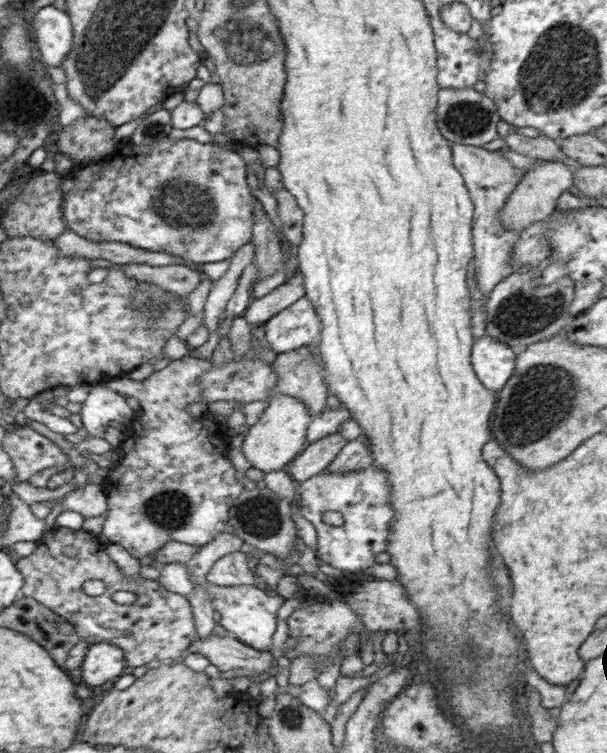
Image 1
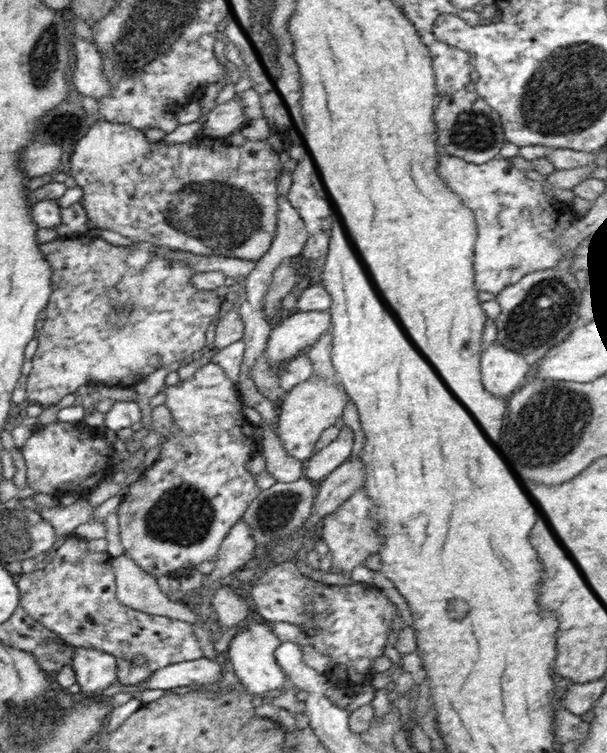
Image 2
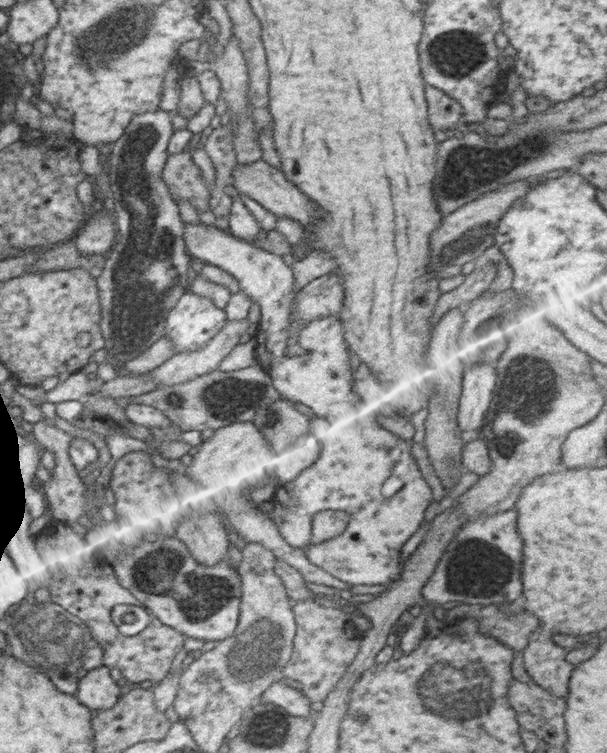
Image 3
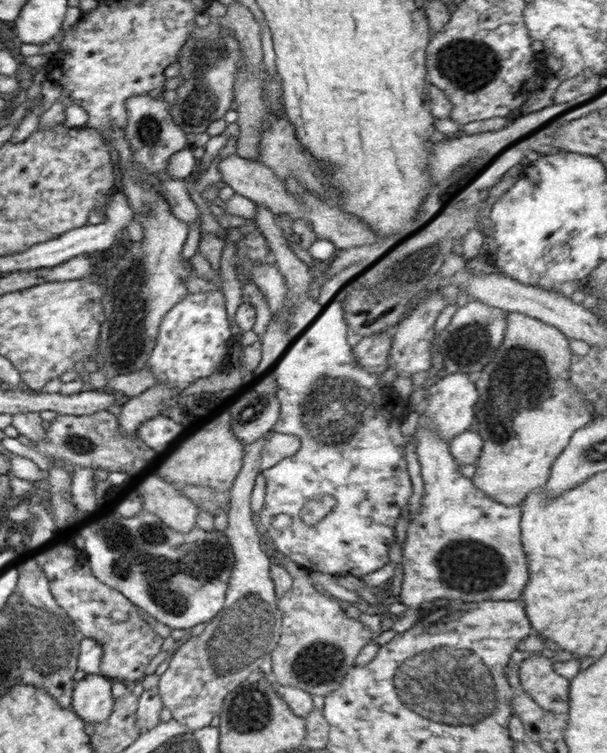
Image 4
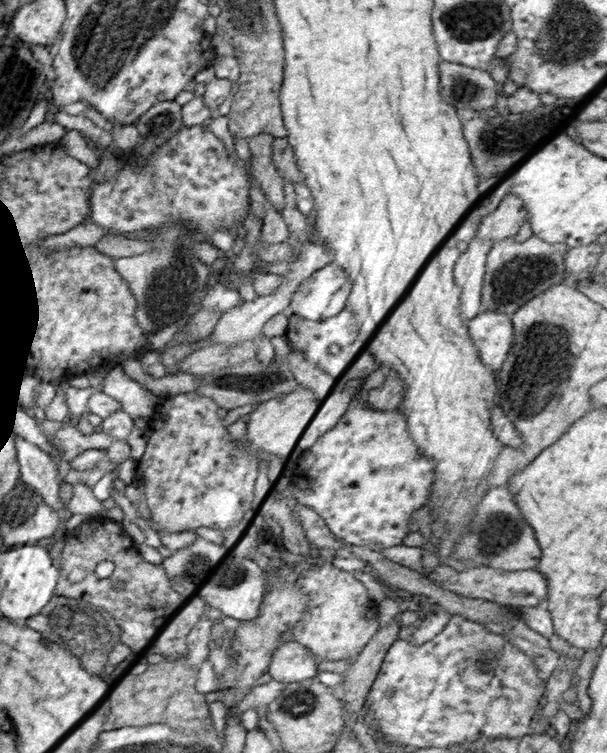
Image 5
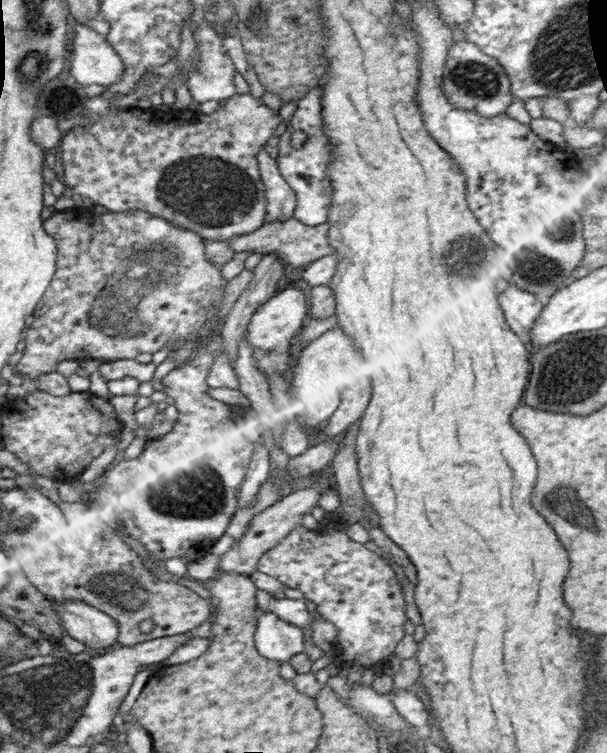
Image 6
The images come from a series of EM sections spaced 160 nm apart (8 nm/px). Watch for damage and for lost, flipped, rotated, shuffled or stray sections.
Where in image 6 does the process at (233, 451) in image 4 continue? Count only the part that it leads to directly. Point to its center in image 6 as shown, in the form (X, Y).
(330, 367)

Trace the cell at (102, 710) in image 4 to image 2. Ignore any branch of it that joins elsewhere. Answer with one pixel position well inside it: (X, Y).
(96, 671)

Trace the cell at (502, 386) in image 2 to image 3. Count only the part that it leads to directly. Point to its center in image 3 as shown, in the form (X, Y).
(479, 384)

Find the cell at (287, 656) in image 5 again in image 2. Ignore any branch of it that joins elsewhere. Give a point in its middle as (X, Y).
(183, 675)

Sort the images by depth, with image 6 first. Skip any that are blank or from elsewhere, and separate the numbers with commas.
6, 2, 1, 5, 3, 4

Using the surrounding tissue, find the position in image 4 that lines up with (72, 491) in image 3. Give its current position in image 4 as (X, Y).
(83, 502)

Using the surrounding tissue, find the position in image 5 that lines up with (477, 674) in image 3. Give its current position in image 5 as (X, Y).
(500, 642)

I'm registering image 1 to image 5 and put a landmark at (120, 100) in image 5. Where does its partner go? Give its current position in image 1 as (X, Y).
(112, 110)

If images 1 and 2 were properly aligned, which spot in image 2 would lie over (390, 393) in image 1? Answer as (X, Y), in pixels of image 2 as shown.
(403, 401)

